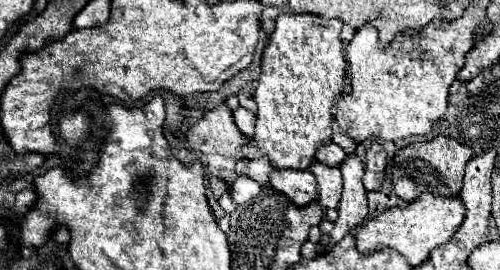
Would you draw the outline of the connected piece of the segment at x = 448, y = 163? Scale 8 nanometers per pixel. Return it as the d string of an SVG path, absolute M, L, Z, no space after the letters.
M434 137L426 143L414 143L400 149L392 163L392 183L398 197L412 203L422 193L434 193L440 197L458 197L462 191L464 167L472 159L472 149L450 137Z

